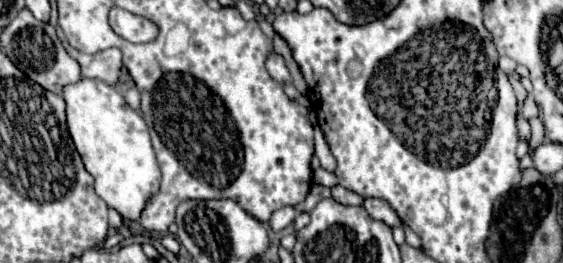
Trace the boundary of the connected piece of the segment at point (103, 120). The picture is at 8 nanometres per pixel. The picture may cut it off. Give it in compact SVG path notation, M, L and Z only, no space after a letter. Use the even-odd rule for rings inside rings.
M82 78L62 92L66 100L68 130L76 150L94 176L96 194L126 220L138 220L148 200L160 188L160 168L150 144L150 134L140 112L132 110L124 96L100 80Z

